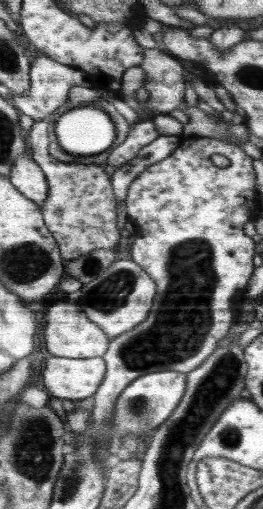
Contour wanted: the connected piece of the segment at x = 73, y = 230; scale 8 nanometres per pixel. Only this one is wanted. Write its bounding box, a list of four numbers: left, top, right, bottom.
[26,120,121,261]

